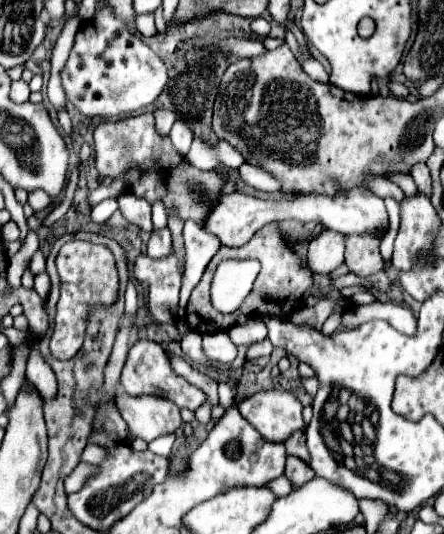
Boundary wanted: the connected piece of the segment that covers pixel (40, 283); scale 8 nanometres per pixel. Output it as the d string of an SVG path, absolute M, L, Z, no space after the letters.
M38 273L34 277L34 289L36 293L42 297L42 299L48 299L48 291L50 291L50 279L48 279L48 273Z

